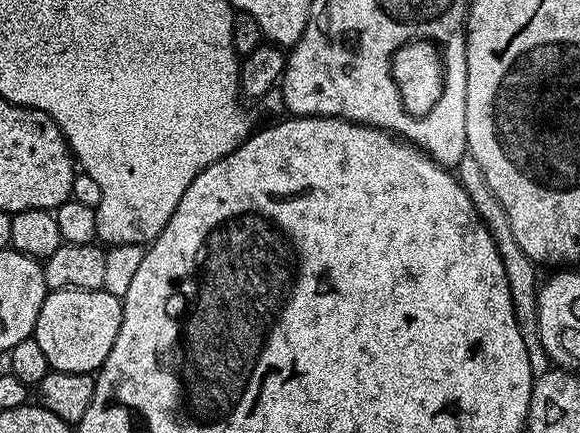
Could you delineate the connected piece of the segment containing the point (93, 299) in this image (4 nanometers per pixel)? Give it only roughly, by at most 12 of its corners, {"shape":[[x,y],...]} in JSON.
{"shape":[[104,289],[49,291],[31,338],[52,370],[96,373],[121,304]]}

